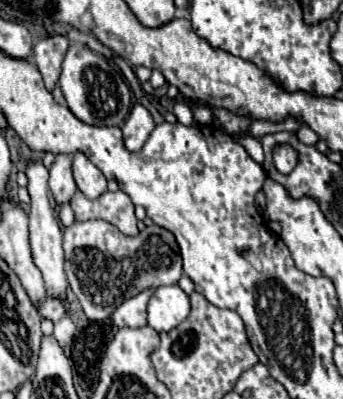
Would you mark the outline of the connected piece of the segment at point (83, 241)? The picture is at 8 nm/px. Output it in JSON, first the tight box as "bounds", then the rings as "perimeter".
{"bounds":[64,220,182,320],"perimeter":[[[104,220],[74,222],[64,230],[64,252],[70,288],[90,320],[106,320],[114,314],[116,306],[134,298],[140,290],[176,284],[182,276],[182,258],[180,250],[176,250],[176,240],[160,226],[150,226],[136,236],[126,236]]]}

